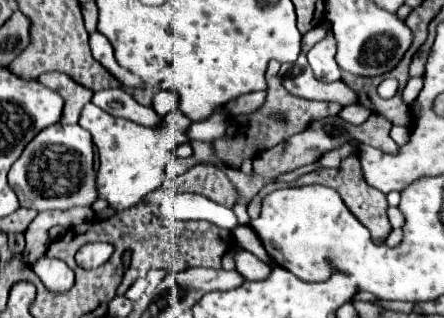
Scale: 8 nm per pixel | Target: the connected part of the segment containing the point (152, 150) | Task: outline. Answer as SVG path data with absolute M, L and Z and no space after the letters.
M92 103L84 105L78 121L86 131L90 131L94 145L98 149L98 195L110 203L112 209L128 209L142 201L142 197L150 191L154 191L164 179L164 167L174 157L174 149L180 143L186 143L186 127L190 125L190 119L180 113L180 109L174 109L164 117L164 127L150 129L142 127L128 119L118 119L102 111L100 107L94 107Z

